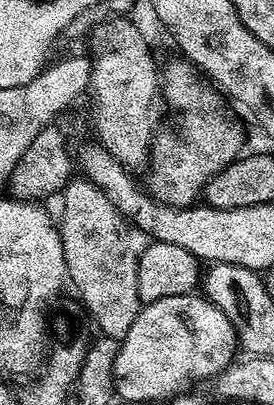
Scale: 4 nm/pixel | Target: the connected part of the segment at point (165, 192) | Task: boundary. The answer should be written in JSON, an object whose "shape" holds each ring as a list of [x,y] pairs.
{"shape":[[[177,59],[170,61],[168,69],[162,72],[162,100],[176,111],[177,128],[176,132],[161,131],[153,139],[150,153],[152,173],[148,176],[146,188],[160,203],[186,208],[201,199],[204,187],[213,176],[241,155],[244,132],[230,117],[224,116],[221,93],[202,79],[191,61]]]}

